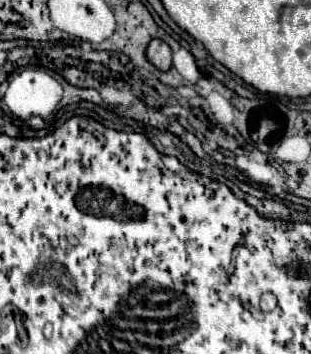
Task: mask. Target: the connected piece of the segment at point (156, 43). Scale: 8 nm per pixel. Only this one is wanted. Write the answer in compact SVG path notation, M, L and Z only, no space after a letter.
M159 38L149 42L147 58L159 70L169 70L171 68L171 48L163 40L159 40Z

